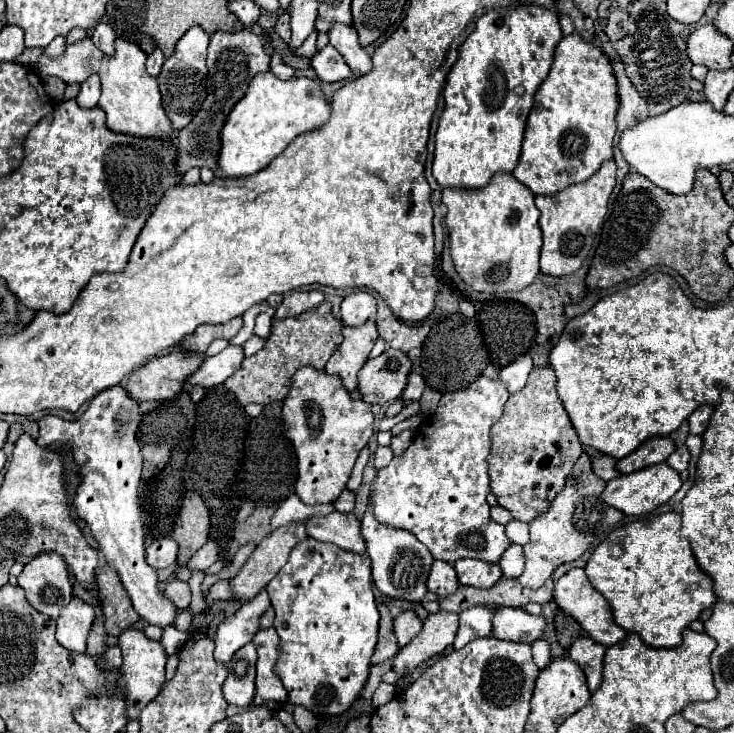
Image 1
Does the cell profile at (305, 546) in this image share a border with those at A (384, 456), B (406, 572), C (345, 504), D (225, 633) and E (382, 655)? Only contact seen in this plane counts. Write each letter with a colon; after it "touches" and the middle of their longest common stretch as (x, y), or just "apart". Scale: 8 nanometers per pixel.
A: apart
B: touches (371, 568)
C: apart
D: touches (269, 597)
E: touches (377, 636)

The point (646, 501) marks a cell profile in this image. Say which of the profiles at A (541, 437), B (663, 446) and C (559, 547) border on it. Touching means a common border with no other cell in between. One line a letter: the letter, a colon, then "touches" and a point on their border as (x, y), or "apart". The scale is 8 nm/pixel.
A: apart
B: touches (644, 468)
C: touches (609, 504)

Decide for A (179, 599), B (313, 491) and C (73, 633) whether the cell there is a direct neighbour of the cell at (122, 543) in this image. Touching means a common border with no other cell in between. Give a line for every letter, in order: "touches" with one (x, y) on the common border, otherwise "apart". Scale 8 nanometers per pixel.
A: touches (170, 600)
B: apart
C: apart

